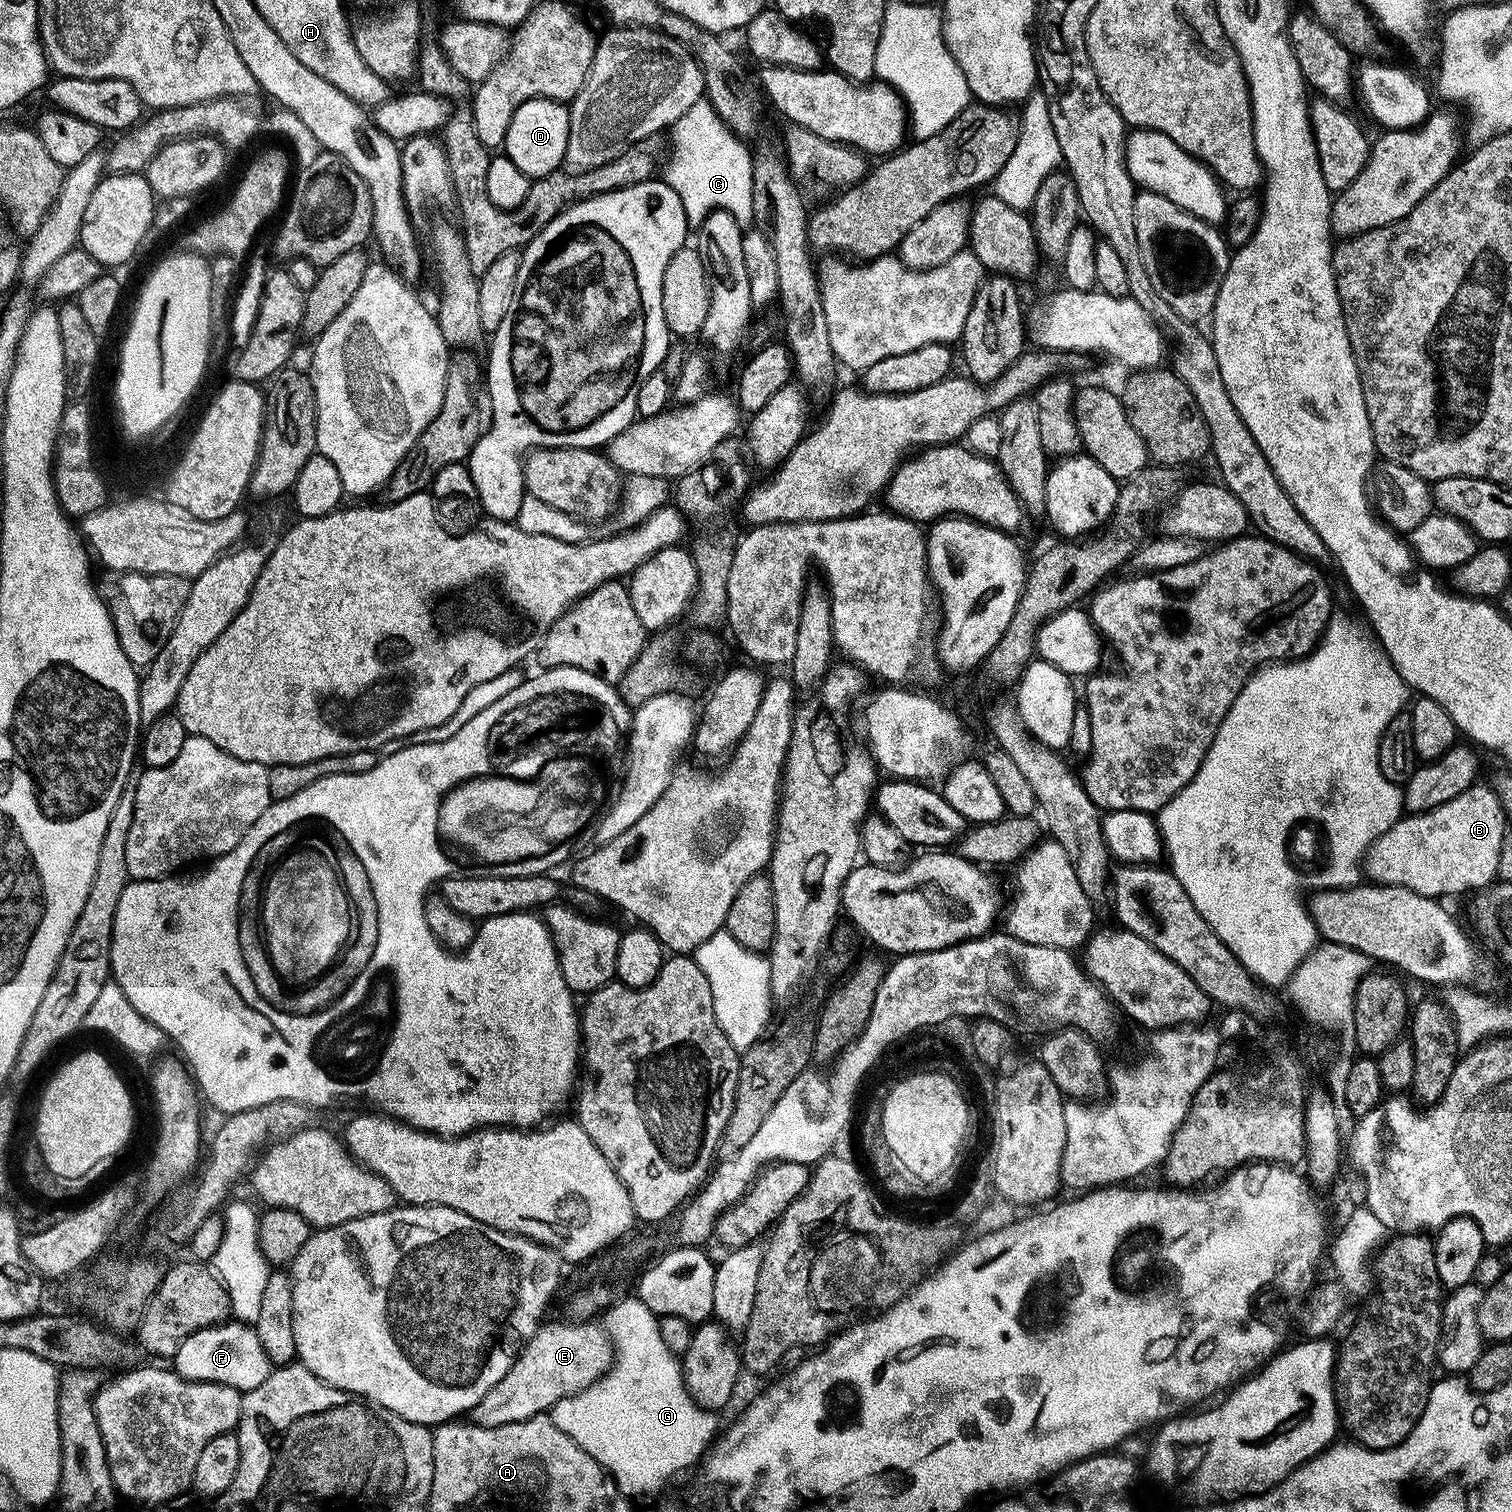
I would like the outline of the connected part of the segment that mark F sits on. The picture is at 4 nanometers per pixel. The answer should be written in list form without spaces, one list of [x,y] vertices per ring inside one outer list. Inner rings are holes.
[[[239,1322],[207,1328],[186,1338],[174,1357],[174,1371],[190,1384],[225,1384],[239,1392],[253,1392],[270,1378],[274,1365],[258,1338],[255,1327]]]

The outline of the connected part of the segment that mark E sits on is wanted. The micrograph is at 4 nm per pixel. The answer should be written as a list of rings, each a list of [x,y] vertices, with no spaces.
[[[545,1323],[536,1331],[536,1337],[525,1346],[520,1357],[512,1363],[510,1374],[482,1398],[480,1405],[470,1413],[471,1423],[482,1428],[510,1426],[551,1413],[558,1402],[574,1398],[605,1376],[614,1363],[614,1346],[609,1339],[592,1340],[592,1324]]]

